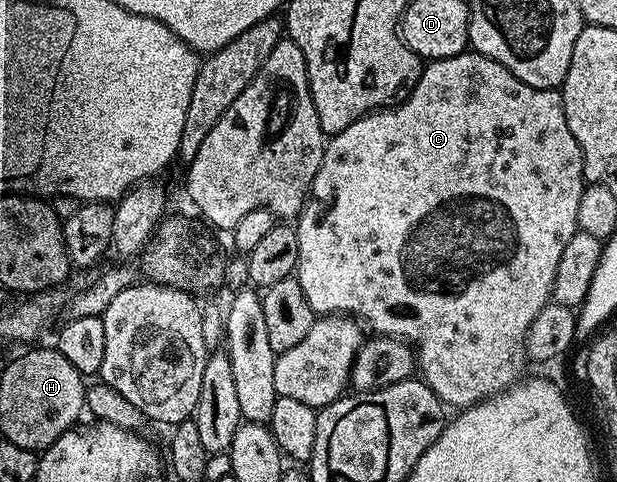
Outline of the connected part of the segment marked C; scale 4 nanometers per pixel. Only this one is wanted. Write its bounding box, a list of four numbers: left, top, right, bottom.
[296,51,586,411]

